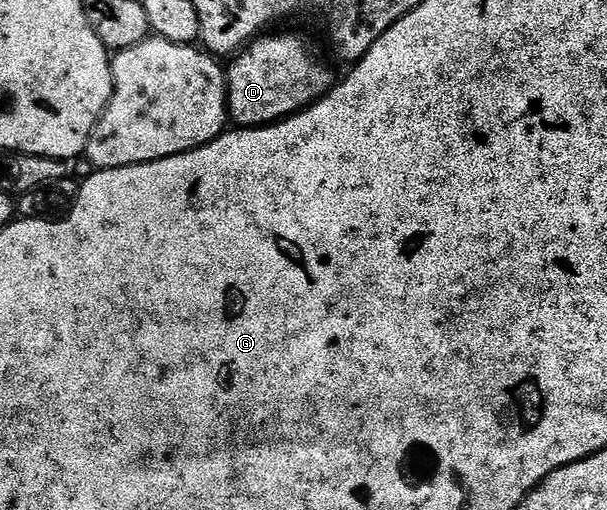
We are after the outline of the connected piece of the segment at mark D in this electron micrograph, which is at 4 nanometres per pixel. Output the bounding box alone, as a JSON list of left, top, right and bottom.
[226,30,337,128]

